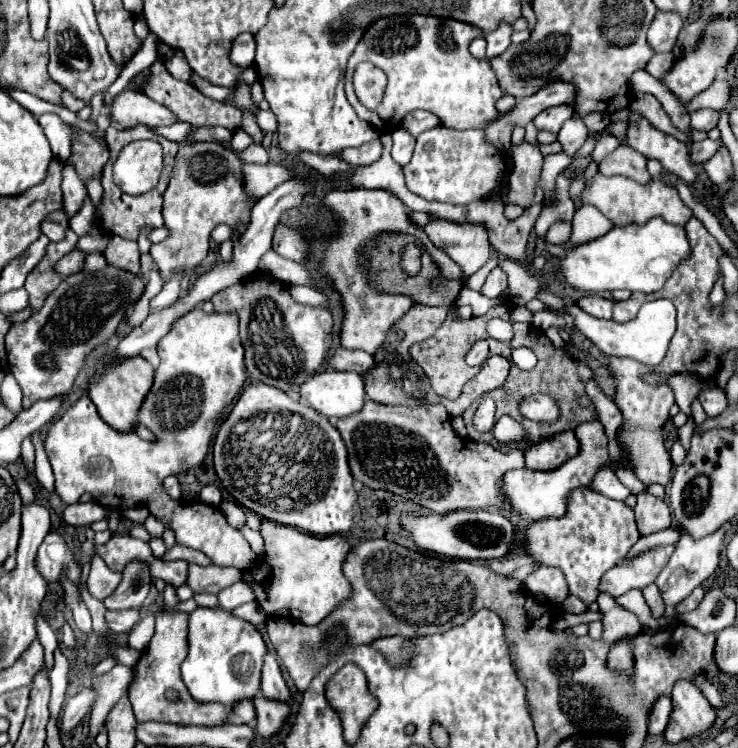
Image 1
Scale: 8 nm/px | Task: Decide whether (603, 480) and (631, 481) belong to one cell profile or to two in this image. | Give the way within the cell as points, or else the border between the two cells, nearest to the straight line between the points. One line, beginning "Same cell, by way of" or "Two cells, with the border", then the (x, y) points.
Two cells, with the border (614, 469), (616, 477), (618, 477), (618, 479), (620, 479), (620, 481), (626, 487), (628, 487), (628, 489), (631, 491), (631, 494)

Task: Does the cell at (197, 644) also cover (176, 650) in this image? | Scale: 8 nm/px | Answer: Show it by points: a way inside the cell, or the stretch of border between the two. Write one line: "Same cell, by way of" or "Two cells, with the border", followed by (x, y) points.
Two cells, with the border (189, 614), (187, 657), (180, 667), (181, 678), (184, 680), (189, 694), (198, 703), (223, 703), (230, 706), (238, 704), (241, 700), (253, 702)

